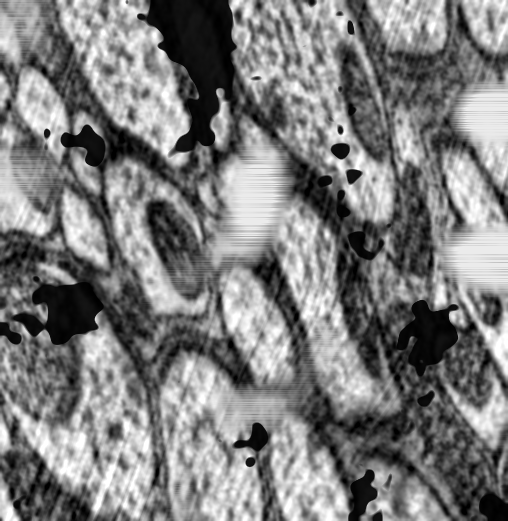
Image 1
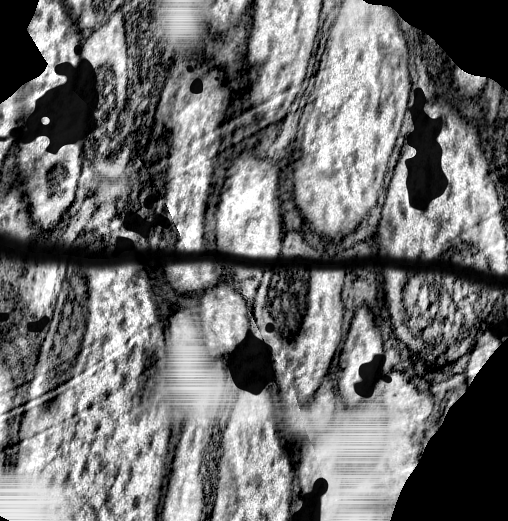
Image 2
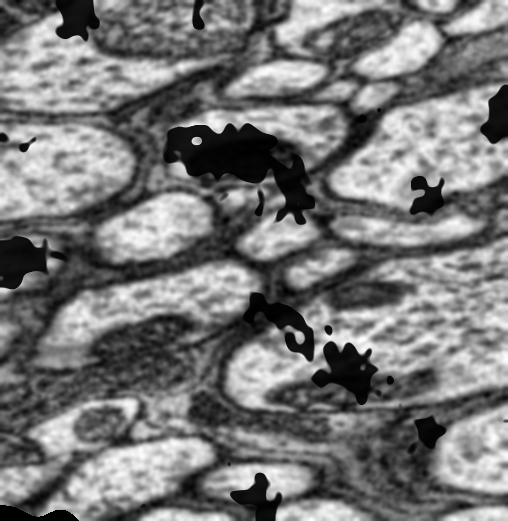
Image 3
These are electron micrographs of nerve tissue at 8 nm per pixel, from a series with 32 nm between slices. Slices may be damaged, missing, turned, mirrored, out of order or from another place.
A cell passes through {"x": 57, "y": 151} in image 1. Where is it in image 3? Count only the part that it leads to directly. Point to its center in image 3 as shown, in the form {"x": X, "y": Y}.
{"x": 409, "y": 49}

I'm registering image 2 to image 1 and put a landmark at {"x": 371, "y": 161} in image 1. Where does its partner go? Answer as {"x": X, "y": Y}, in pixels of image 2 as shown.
{"x": 89, "y": 276}

